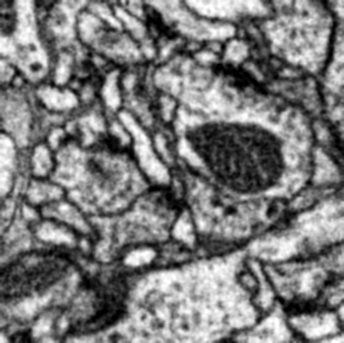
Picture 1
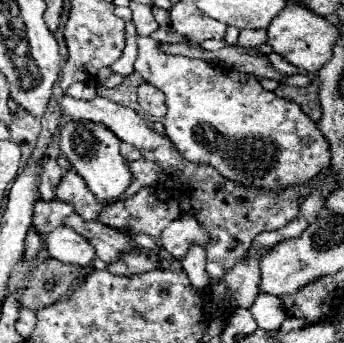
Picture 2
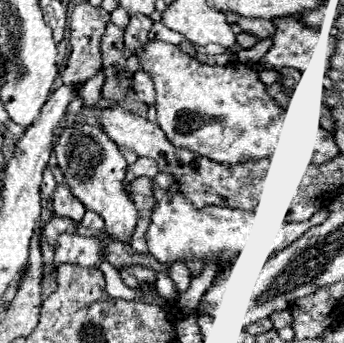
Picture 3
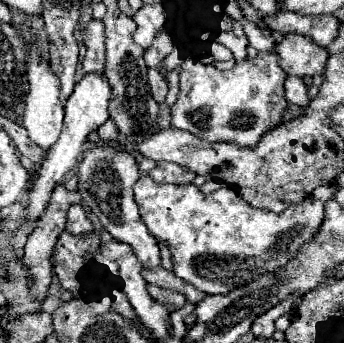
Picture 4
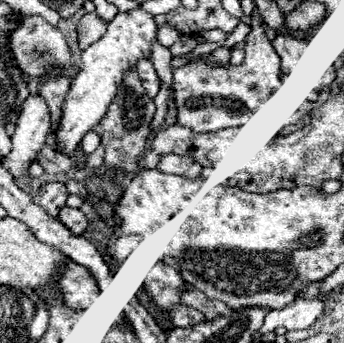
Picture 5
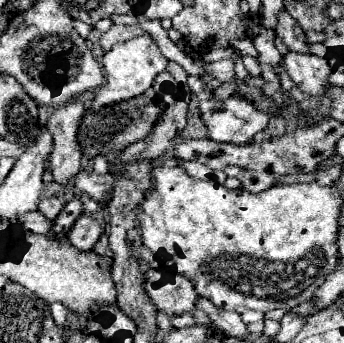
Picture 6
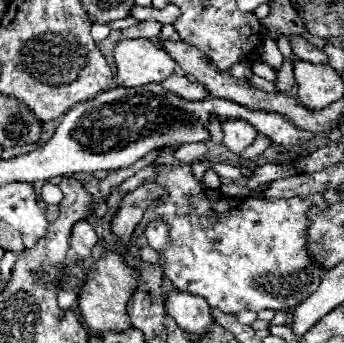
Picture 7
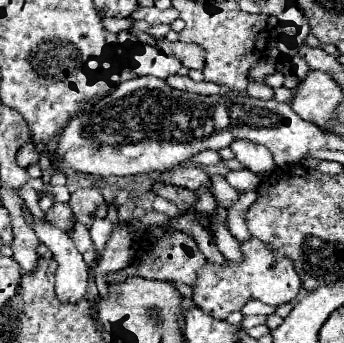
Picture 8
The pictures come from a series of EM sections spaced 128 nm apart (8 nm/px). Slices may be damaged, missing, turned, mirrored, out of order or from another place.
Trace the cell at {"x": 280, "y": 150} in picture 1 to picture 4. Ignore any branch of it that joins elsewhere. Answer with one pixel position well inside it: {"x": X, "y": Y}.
{"x": 238, "y": 106}

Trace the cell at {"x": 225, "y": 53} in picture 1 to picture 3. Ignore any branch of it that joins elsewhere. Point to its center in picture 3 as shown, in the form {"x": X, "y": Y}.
{"x": 262, "y": 29}

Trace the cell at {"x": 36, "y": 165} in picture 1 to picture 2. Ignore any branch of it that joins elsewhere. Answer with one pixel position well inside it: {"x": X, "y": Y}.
{"x": 52, "y": 173}

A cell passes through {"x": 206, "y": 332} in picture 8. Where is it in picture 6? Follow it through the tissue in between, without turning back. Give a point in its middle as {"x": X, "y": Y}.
{"x": 173, "y": 295}

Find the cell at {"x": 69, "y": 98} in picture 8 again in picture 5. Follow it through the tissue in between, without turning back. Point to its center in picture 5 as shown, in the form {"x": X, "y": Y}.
{"x": 37, "y": 45}

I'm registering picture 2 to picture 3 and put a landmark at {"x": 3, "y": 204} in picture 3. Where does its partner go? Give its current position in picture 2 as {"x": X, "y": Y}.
{"x": 9, "y": 206}

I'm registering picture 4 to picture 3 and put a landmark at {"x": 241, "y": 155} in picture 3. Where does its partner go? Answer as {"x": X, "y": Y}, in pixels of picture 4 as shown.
{"x": 261, "y": 162}

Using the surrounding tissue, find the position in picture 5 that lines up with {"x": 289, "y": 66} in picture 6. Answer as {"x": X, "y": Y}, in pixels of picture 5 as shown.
{"x": 280, "y": 59}

